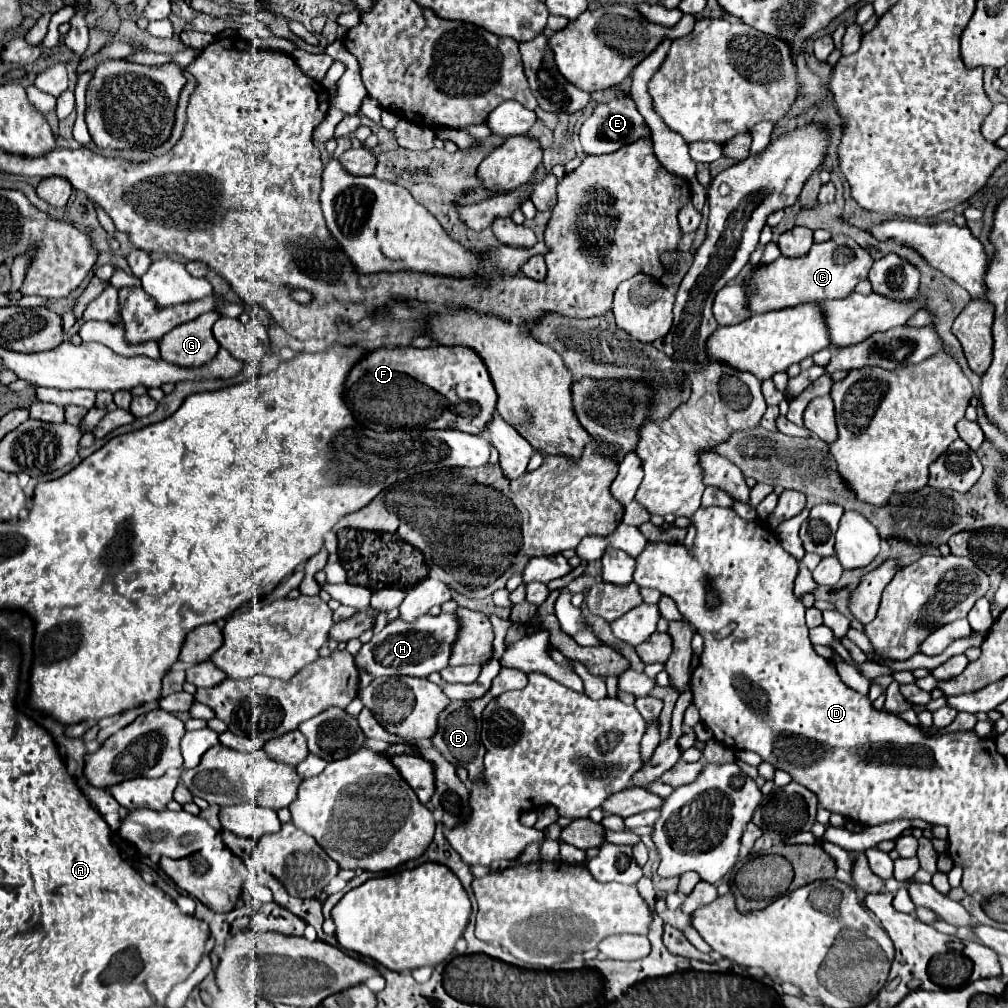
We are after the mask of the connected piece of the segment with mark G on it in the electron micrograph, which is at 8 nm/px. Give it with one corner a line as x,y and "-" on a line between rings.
209,312
173,328
159,342
161,358
187,368
207,364
219,350
219,344
211,334
211,326
217,318
215,312

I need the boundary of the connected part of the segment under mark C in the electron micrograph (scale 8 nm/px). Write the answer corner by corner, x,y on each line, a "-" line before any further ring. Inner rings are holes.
841,234
831,236
823,244
813,244
809,254
803,258
781,256
773,264
753,272
751,286
755,286
755,294
749,296
749,308
753,314
763,314
807,302
821,302
825,298
845,298
853,292
857,282
867,278
871,266
873,258
859,244

